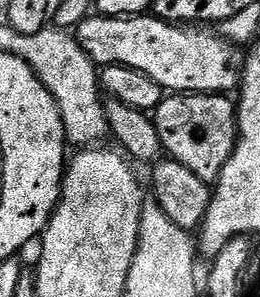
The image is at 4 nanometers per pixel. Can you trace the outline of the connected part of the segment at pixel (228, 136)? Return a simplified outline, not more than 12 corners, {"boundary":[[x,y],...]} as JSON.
{"boundary":[[173,93],[152,120],[164,154],[216,184],[237,144],[221,93]]}

